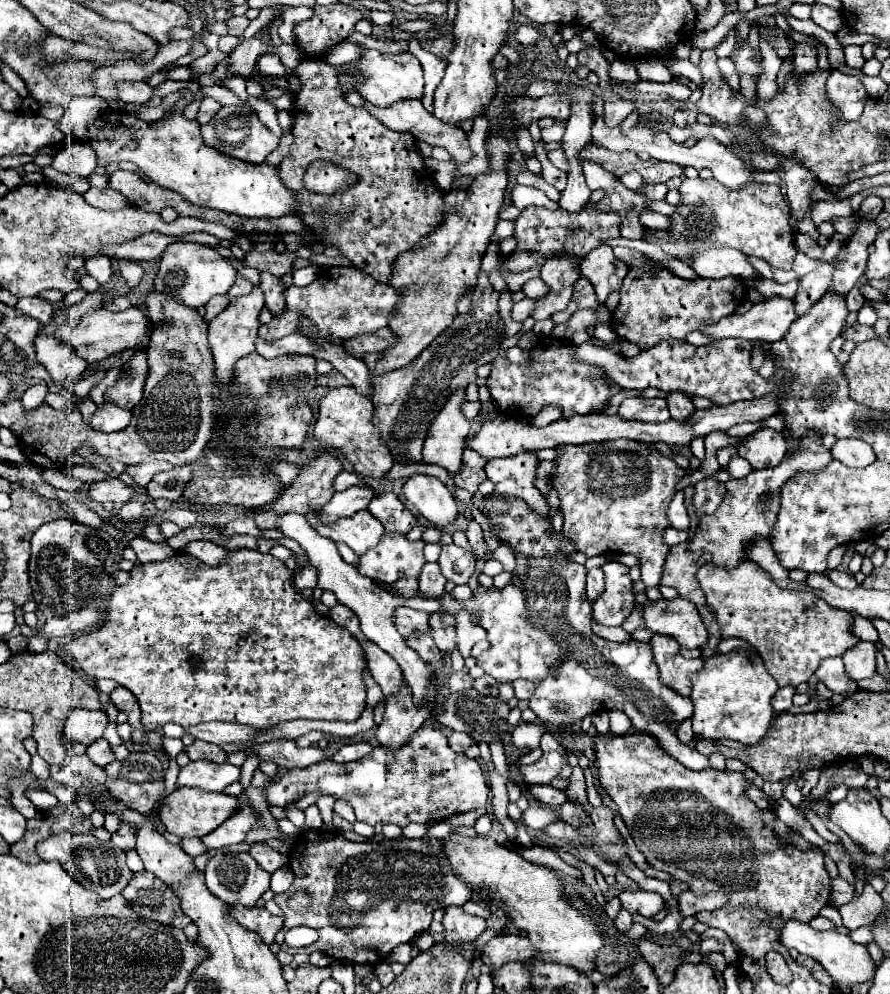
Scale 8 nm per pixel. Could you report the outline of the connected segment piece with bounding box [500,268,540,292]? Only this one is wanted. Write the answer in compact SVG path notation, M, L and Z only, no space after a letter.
M501 268L500 273L502 278L505 280L509 290L511 292L518 292L522 290L521 288L529 279L539 277L540 270L535 269L522 273L508 273Z

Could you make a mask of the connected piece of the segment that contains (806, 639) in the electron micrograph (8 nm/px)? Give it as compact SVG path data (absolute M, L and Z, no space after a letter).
M741 560L735 568L703 564L697 580L705 592L707 608L713 612L723 638L735 636L753 644L765 662L767 672L783 686L807 682L821 660L841 656L859 640L851 634L851 614L833 610L823 598L811 592L779 588L755 562Z

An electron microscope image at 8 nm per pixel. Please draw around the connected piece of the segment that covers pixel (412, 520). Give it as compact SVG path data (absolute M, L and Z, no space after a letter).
M379 492L369 504L369 512L385 526L387 532L407 534L417 524L415 514L407 510L393 492Z

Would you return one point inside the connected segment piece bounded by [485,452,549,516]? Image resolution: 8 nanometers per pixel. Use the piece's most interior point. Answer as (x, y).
(513, 477)

